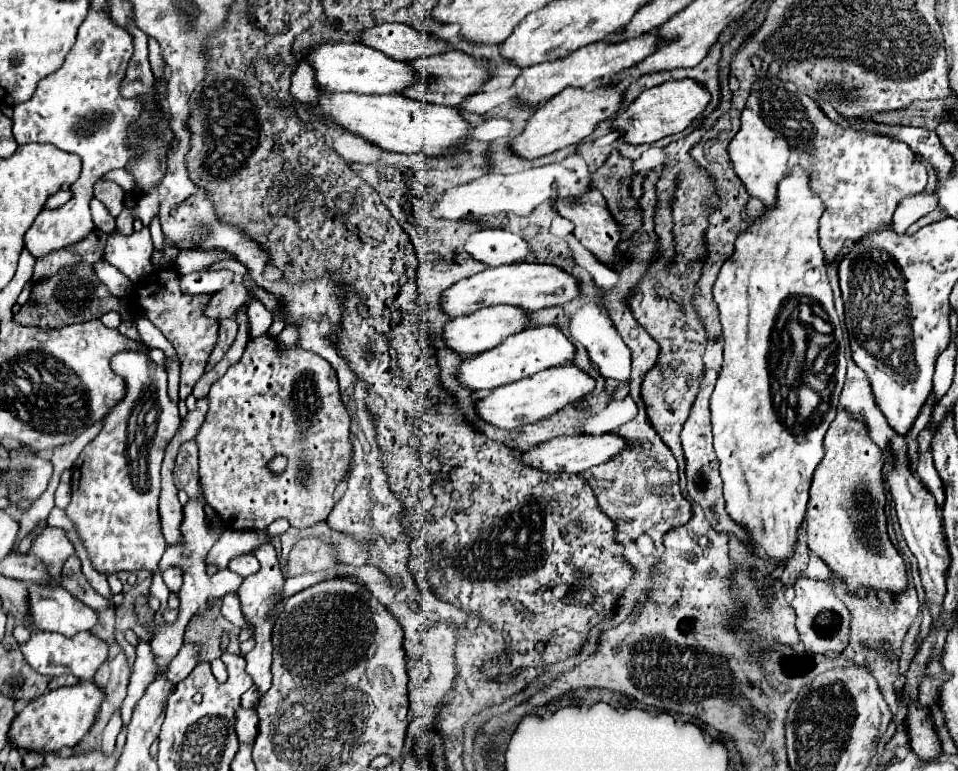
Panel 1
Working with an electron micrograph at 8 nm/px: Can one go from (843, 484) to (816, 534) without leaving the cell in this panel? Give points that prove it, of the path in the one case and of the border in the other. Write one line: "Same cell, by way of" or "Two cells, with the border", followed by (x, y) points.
Same cell, by way of (831, 509)

